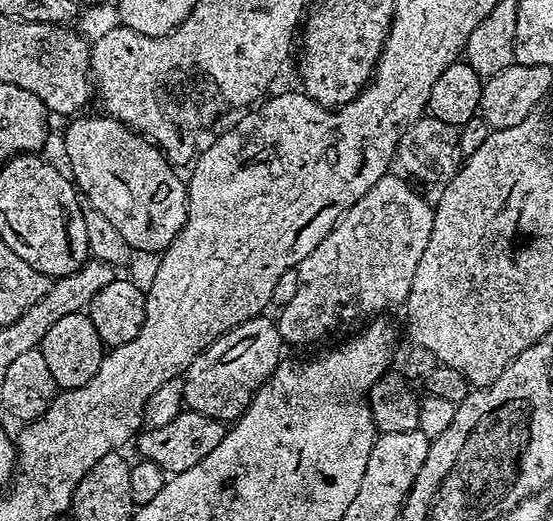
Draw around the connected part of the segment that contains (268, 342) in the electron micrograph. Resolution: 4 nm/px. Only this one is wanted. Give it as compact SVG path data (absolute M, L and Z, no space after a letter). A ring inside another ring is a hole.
M267 316L250 318L237 324L200 352L182 375L186 409L223 420L241 417L259 385L279 365L279 349L284 349L284 346L283 339L279 337L278 325L272 319L270 322Z

